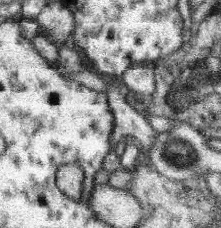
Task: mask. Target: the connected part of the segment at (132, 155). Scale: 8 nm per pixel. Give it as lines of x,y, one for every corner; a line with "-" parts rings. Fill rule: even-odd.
107,74
102,75
106,77
106,81
110,79
108,81
108,100
110,100
114,118
116,118
110,143
116,149
122,138
130,139
120,157
120,163
126,171
134,172
139,165
136,158
140,147
145,152
149,152
160,132
156,132
156,128
150,124
146,114
138,113
128,104
125,98
127,94
122,93
122,89
120,90
120,87
115,83
115,78
111,78

